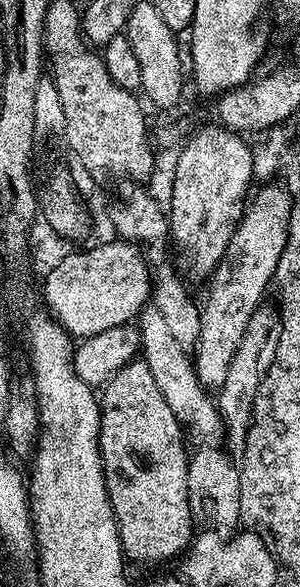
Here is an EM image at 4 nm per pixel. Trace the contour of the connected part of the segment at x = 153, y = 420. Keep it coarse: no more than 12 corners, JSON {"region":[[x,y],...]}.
{"region":[[143,360],[100,390],[98,446],[122,553],[195,537],[184,426]]}

